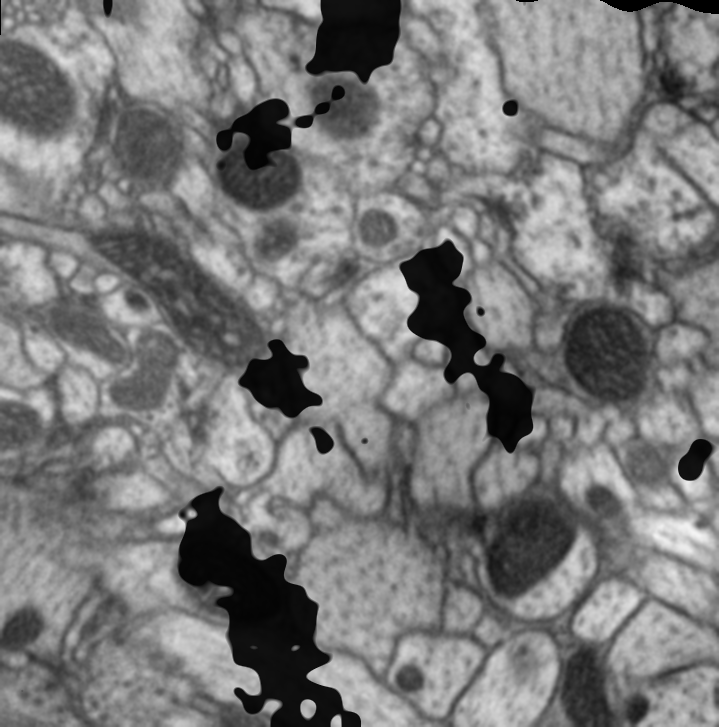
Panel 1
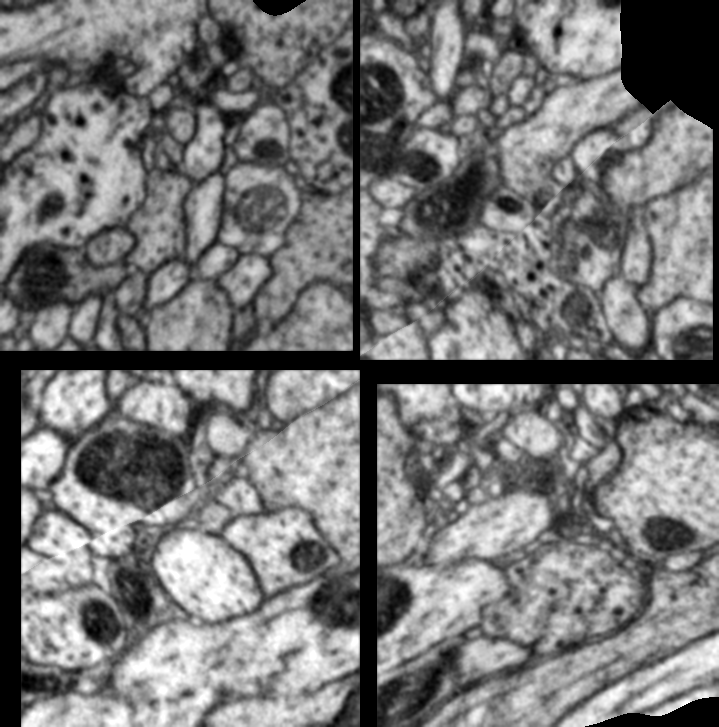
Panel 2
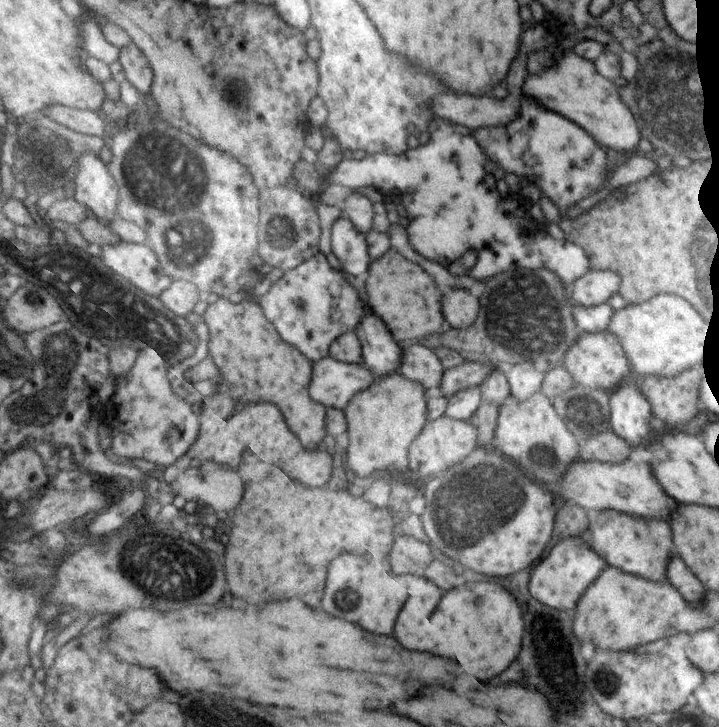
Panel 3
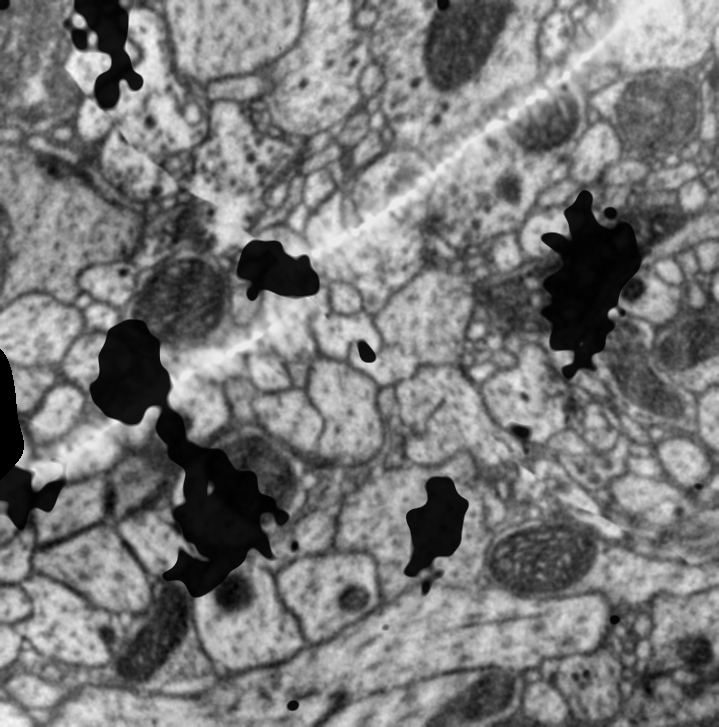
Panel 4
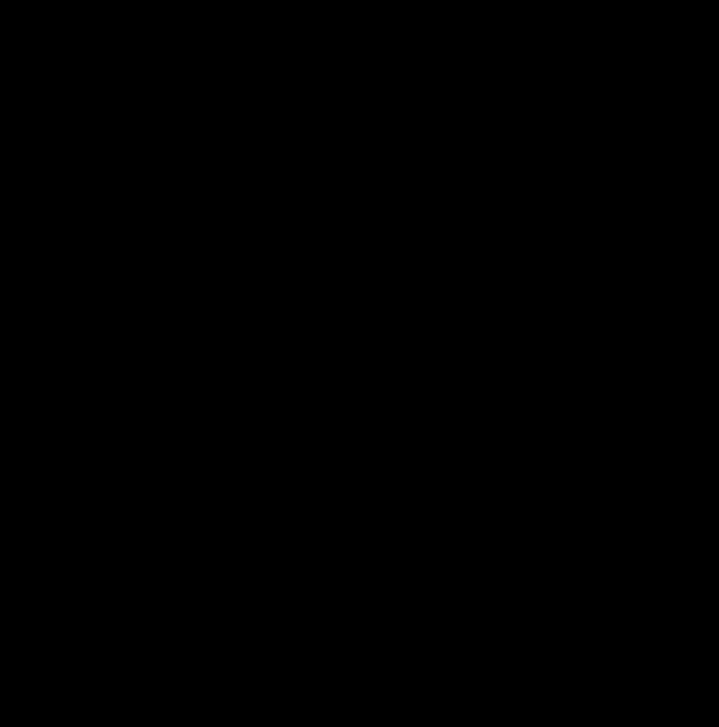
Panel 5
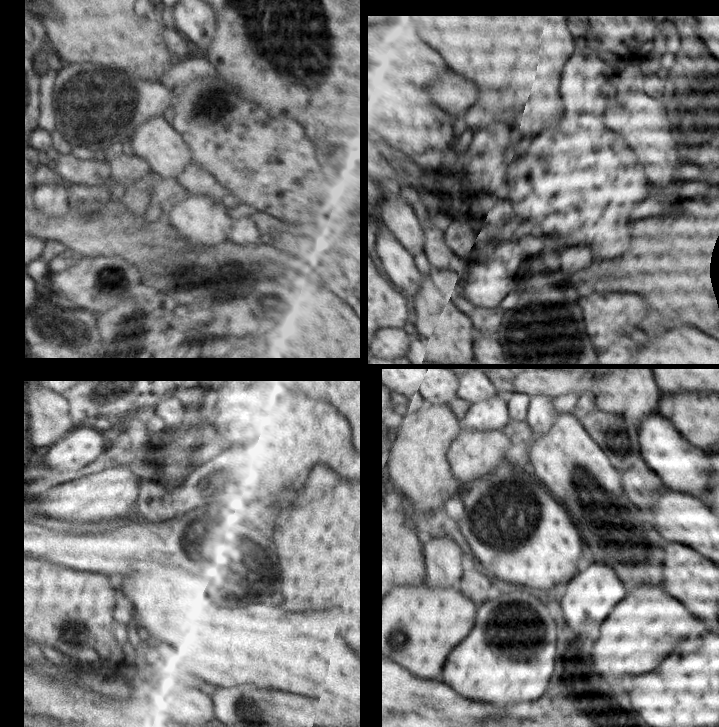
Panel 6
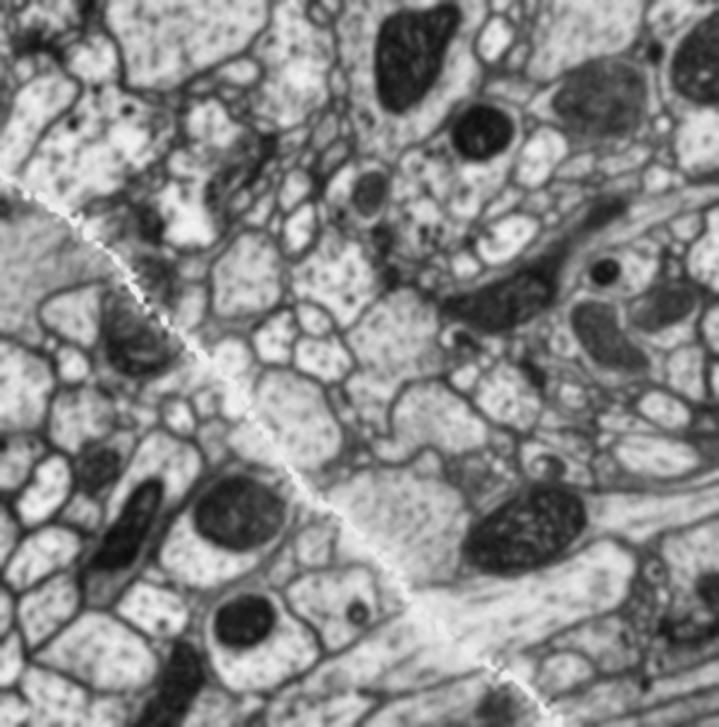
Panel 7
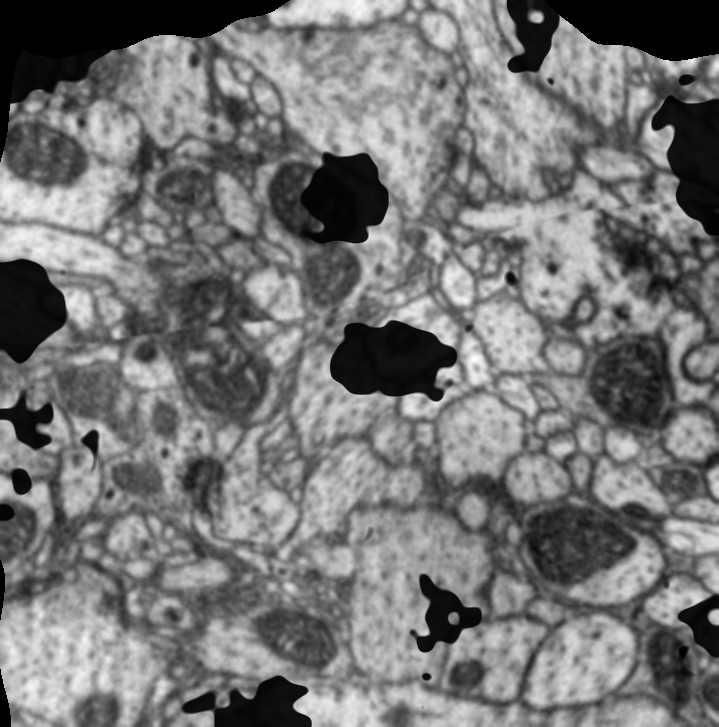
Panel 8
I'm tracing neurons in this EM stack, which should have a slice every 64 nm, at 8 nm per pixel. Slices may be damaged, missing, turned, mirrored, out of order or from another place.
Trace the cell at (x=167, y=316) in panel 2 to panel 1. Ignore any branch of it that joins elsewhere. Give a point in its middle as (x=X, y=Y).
(x=449, y=441)

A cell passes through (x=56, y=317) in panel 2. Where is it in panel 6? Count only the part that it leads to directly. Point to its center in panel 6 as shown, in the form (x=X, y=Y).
(x=541, y=415)

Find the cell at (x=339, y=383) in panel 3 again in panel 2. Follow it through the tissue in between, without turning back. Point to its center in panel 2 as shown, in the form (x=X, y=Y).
(x=250, y=274)

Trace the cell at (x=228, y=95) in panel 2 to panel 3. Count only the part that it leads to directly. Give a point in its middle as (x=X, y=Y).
(x=448, y=188)

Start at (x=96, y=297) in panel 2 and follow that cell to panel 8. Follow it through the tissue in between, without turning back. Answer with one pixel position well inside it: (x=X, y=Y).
(x=588, y=435)

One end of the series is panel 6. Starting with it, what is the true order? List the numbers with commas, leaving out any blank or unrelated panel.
6, 7, 4, 1, 3, 8, 2

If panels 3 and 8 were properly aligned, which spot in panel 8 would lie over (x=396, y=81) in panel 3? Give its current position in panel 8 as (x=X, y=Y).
(x=532, y=122)

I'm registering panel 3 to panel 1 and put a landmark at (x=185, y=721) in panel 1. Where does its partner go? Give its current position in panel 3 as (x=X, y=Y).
(x=150, y=715)

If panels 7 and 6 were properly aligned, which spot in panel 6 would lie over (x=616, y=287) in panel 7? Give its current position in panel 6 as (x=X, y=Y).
(x=102, y=294)

